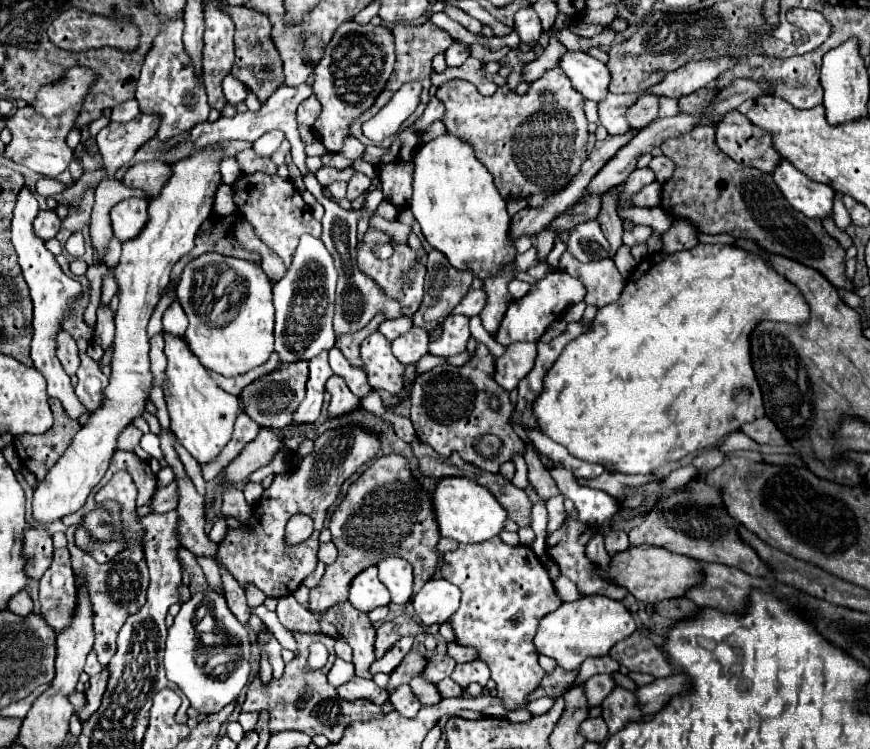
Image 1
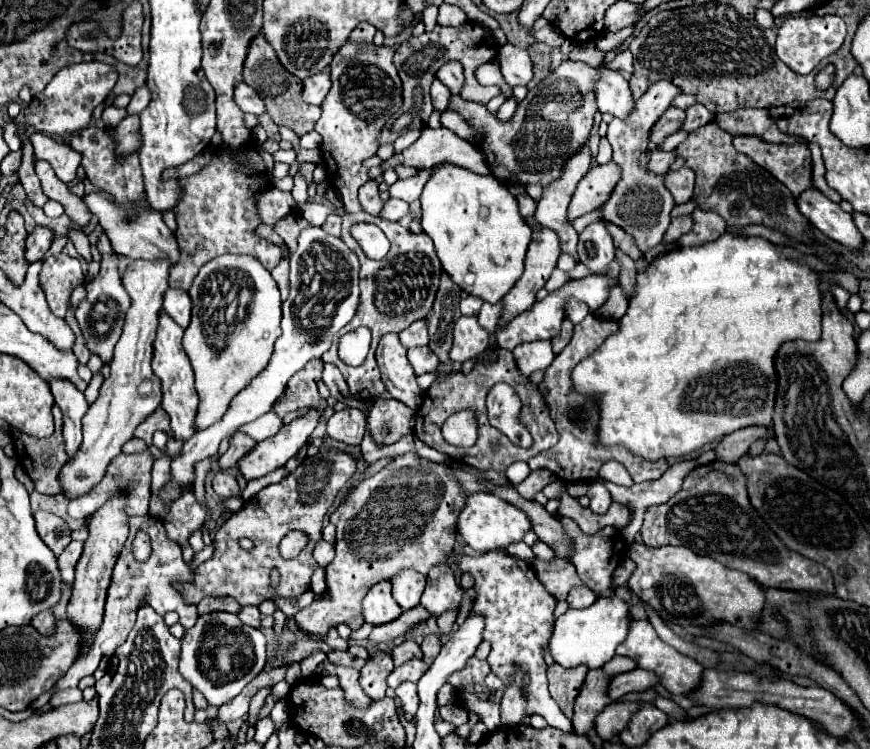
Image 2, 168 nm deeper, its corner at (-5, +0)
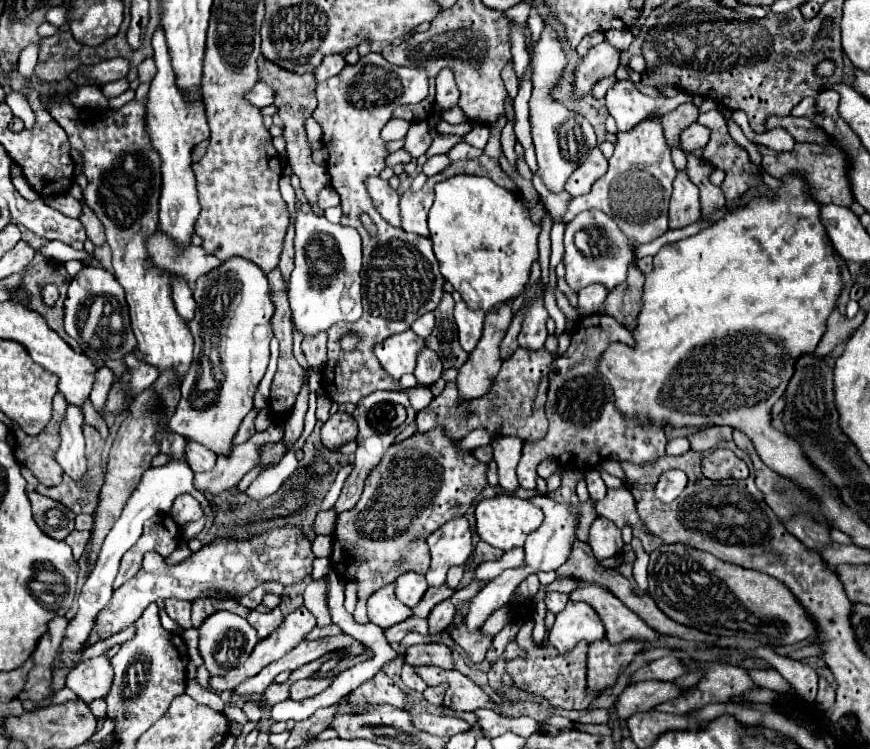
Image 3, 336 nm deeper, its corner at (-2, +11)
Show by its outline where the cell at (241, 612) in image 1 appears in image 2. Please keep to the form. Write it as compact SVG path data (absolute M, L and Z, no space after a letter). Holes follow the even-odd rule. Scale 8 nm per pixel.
M241 607L239 619L241 619L245 625L251 625L251 627L255 627L255 629L261 629L261 619L259 619L259 609L257 609L257 607Z

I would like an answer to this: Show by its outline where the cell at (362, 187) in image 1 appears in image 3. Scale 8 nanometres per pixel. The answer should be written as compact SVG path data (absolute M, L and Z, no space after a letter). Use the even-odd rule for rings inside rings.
M378 176L368 178L368 182L364 182L364 184L368 186L372 204L382 214L382 218L386 222L390 222L392 226L400 226L400 214L398 214L400 196L398 196L398 192L394 188L390 188L390 184Z

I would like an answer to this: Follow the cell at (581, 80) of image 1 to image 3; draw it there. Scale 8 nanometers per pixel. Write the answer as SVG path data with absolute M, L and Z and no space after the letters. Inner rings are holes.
M616 80L606 92L606 108L614 116L618 130L630 130L652 114L664 116L688 100L692 100L692 96L684 92L678 92L674 98L644 96L630 80Z

